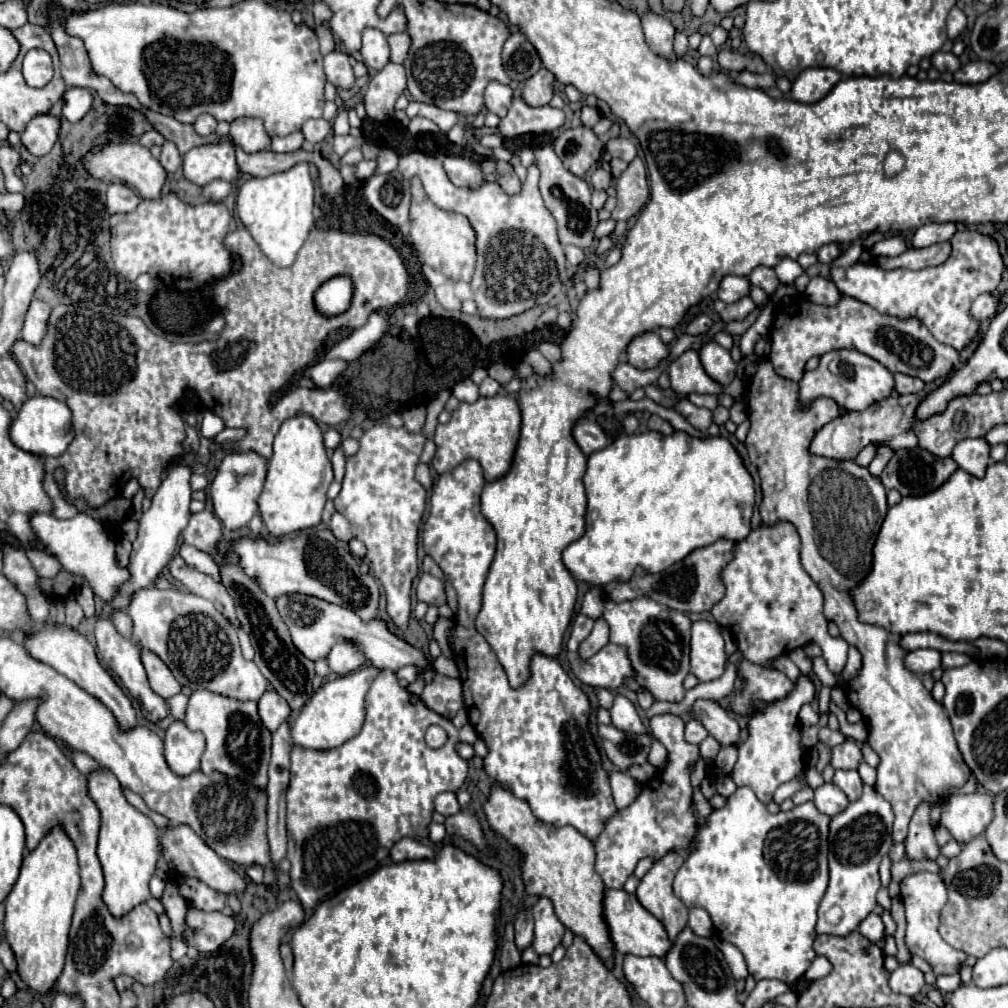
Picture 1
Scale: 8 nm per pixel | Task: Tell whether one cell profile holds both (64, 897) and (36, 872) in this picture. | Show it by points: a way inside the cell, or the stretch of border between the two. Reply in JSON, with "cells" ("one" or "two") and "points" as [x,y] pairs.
{"cells":"one","points":[[48,884]]}

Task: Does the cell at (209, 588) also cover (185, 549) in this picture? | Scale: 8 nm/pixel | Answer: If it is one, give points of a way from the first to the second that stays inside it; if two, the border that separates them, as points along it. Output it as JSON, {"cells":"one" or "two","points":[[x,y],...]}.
{"cells":"two","points":[[177,553],[190,566],[195,566],[200,572],[205,572],[206,574],[213,576],[214,580],[221,581]]}

